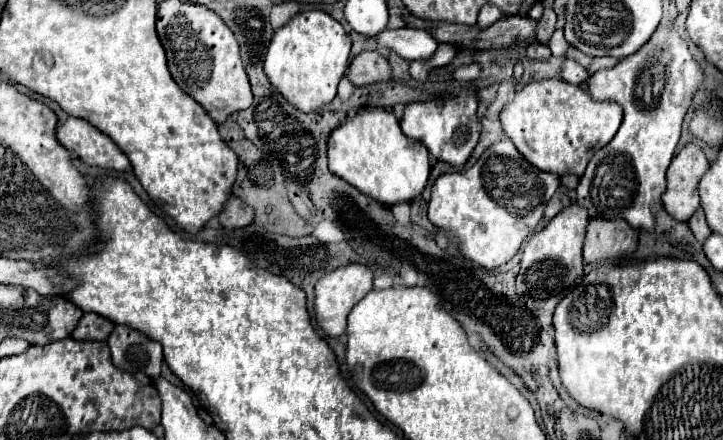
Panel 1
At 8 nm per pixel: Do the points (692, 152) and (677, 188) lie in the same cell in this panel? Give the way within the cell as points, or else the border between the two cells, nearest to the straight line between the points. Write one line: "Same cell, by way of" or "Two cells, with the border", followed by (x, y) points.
Same cell, by way of (685, 184)

